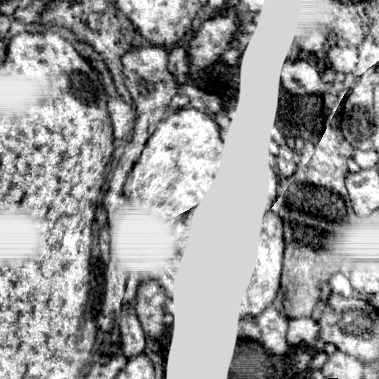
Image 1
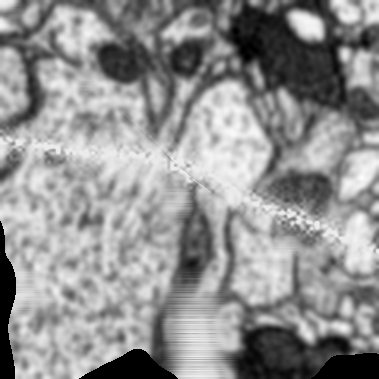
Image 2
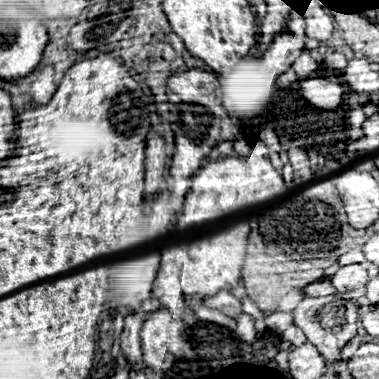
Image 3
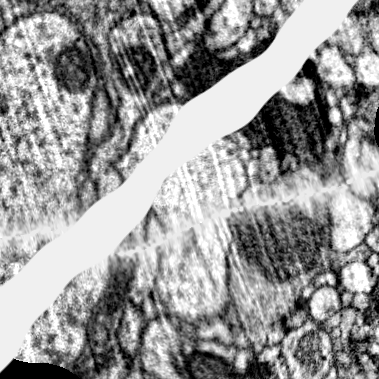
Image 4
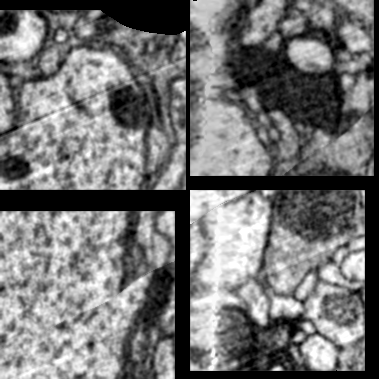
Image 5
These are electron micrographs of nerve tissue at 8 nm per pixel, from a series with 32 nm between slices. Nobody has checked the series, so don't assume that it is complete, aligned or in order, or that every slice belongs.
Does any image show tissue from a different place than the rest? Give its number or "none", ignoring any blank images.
none

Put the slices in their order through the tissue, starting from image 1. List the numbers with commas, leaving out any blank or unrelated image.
1, 5, 2, 3, 4

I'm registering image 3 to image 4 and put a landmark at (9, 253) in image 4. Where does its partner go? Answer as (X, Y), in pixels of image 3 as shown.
(48, 306)

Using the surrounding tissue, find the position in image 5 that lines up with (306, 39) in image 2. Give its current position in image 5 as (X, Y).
(309, 68)

